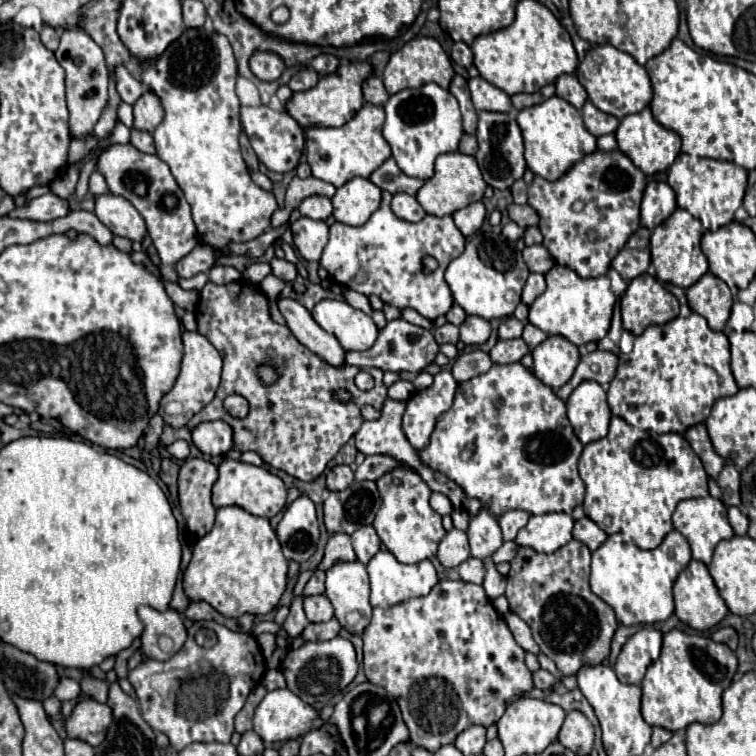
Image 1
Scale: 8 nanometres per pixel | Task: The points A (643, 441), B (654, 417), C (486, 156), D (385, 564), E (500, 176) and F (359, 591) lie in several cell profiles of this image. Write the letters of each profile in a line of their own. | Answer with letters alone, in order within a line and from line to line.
A
B
C E
D
F

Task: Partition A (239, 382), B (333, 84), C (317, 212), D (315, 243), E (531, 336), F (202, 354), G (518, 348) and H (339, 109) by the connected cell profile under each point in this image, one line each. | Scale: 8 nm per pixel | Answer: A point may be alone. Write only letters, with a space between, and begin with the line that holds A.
A
B H
C
D
E
F
G

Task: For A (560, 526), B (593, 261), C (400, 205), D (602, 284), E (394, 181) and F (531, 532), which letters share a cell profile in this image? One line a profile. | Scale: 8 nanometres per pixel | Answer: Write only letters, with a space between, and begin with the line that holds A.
A F
B
C
D
E

